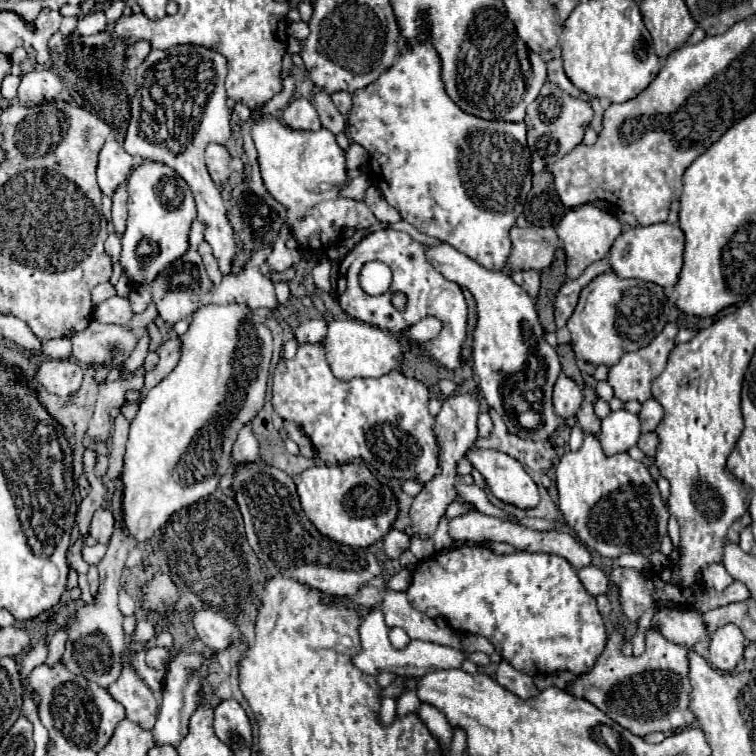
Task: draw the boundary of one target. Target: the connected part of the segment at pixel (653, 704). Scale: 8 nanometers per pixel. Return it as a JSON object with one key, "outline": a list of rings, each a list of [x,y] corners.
{"outline":[[[616,628],[608,638],[606,650],[596,660],[594,668],[580,678],[576,678],[568,690],[574,696],[590,700],[596,708],[606,712],[622,728],[636,736],[646,736],[650,732],[678,730],[694,722],[690,710],[690,680],[688,680],[688,656],[692,646],[674,644],[666,640],[660,632],[646,632],[646,650],[642,656],[622,656],[622,630]]]}

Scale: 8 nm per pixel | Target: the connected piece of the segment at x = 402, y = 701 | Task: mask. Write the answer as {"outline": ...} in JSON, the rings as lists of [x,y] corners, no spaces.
{"outline":[[[406,690],[398,700],[396,700],[396,714],[398,714],[398,718],[402,718],[402,716],[406,716],[406,714],[416,714],[418,712],[418,708],[420,708],[420,700],[418,700],[418,696],[414,694],[414,690]]]}

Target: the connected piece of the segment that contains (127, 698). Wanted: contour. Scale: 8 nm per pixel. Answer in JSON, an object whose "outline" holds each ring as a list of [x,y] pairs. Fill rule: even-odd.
{"outline":[[[124,652],[122,676],[108,688],[108,692],[116,702],[120,702],[126,708],[126,718],[130,722],[136,722],[138,726],[150,730],[156,722],[158,702],[152,690],[142,682],[136,670],[128,664],[128,656],[130,652]]]}

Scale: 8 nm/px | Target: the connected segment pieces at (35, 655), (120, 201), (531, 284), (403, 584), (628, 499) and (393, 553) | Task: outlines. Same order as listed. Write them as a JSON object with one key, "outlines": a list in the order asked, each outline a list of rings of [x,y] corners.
{"outlines":[[[[42,640],[38,646],[34,646],[26,656],[24,656],[24,662],[22,662],[22,668],[20,668],[20,682],[24,684],[30,676],[30,672],[44,664],[46,662],[46,654],[48,654],[48,648],[46,648],[46,640]]],[[[122,182],[112,194],[112,222],[116,226],[118,236],[122,236],[122,232],[126,230],[126,202],[128,202],[126,182]]],[[[514,270],[512,280],[514,280],[518,286],[526,288],[526,292],[528,292],[532,298],[538,294],[538,288],[540,288],[540,272],[536,272],[536,270]]],[[[402,568],[402,570],[390,580],[390,586],[392,586],[394,590],[406,590],[406,588],[410,586],[410,578],[412,578],[412,572],[406,570],[406,568]]],[[[586,434],[584,444],[578,452],[566,452],[556,466],[556,486],[558,486],[558,508],[566,520],[566,524],[578,534],[578,538],[598,554],[606,558],[616,558],[624,552],[638,552],[650,556],[660,548],[662,538],[668,534],[668,510],[660,500],[660,492],[648,468],[642,462],[632,460],[628,454],[606,456],[596,436]]],[[[388,530],[388,534],[382,538],[382,550],[392,560],[396,560],[404,550],[408,550],[408,546],[410,546],[410,538],[398,530]]]]}

